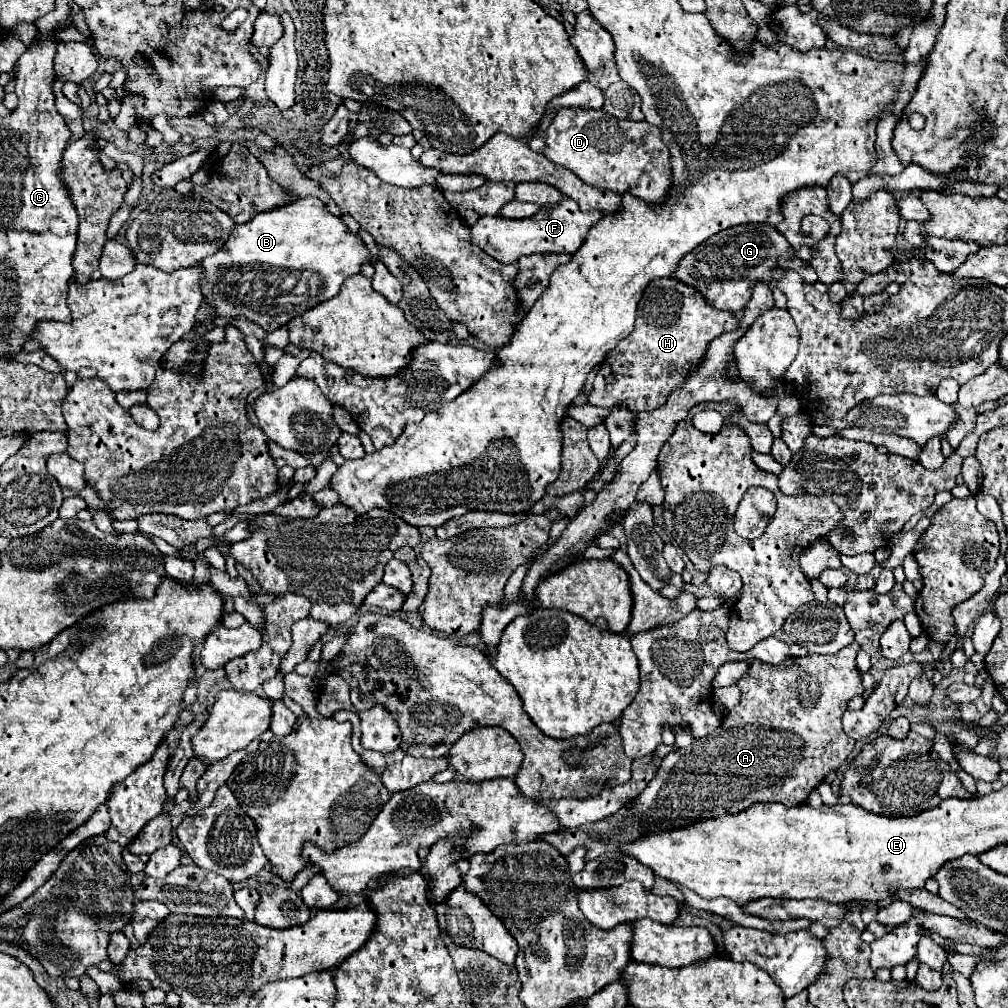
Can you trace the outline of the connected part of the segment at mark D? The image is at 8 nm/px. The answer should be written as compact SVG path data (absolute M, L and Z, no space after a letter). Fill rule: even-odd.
M563 107L557 111L555 119L551 121L547 133L545 133L545 149L543 155L549 157L555 165L567 167L573 171L579 179L583 179L587 185L609 189L615 193L633 193L647 203L661 203L661 199L667 195L669 189L669 175L671 175L671 163L669 163L669 151L665 143L661 141L661 131L655 125L649 125L647 121L621 121L617 117L607 115L601 109L575 109L575 107Z

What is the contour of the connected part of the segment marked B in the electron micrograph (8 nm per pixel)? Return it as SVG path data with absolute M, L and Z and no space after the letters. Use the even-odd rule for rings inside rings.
M305 197L295 199L285 207L257 213L249 223L235 225L227 239L227 249L223 247L199 263L203 273L199 285L203 291L203 303L217 311L217 317L245 317L271 333L317 303L335 297L345 277L359 273L359 267L367 259L369 251L361 237L351 235L347 225L329 213L317 197Z

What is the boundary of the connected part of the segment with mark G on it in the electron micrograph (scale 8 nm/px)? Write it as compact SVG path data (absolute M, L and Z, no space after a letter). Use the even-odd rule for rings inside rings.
M747 223L719 231L713 239L701 243L697 251L691 251L681 259L673 277L697 287L697 291L701 291L709 303L715 303L717 309L739 311L749 303L751 291L757 283L769 285L773 281L779 259L793 259L793 255L791 245L775 227L765 223Z

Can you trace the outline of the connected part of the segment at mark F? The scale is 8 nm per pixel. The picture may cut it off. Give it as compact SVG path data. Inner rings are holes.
M563 197L555 207L541 207L539 213L527 219L505 219L505 217L479 217L471 227L471 243L481 247L489 257L499 263L515 263L523 255L533 253L567 253L573 255L585 241L587 231L602 217L598 210L582 212L578 204Z

